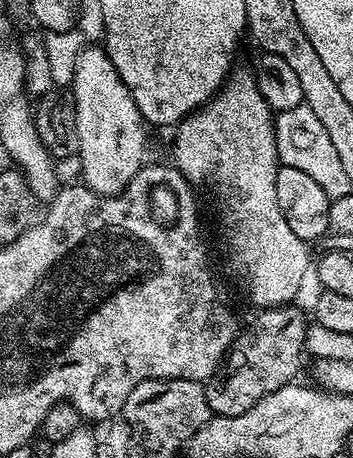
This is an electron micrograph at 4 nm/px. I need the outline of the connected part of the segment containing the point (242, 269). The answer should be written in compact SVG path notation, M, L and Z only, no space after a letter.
M237 67L229 72L228 79L219 92L204 105L180 121L176 132L176 145L172 148L174 167L179 170L188 183L197 189L209 188L220 199L228 219L228 260L233 272L248 278L250 298L259 309L283 307L293 300L312 264L308 254L309 245L294 230L290 230L282 210L278 206L276 179L280 169L280 155L276 149L276 122L274 113L266 98L256 85L255 75L244 68Z

